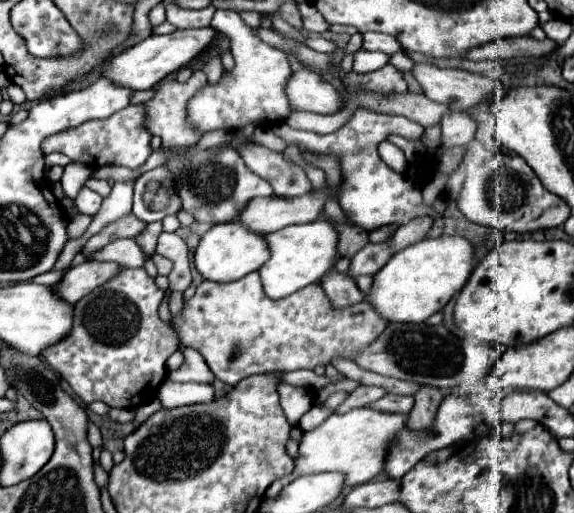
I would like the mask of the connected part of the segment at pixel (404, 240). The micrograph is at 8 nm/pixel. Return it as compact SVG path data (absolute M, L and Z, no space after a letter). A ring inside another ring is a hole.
M423 216L423 218L413 218L409 224L399 226L397 232L389 238L389 244L393 248L393 252L399 252L401 248L415 244L417 240L423 240L423 236L429 232L433 224L431 216Z

